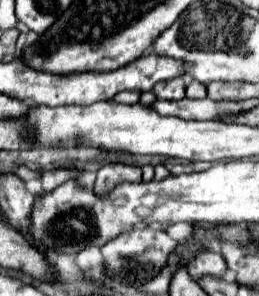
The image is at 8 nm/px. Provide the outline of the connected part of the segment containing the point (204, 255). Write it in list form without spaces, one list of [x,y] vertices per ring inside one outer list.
[[[210,249],[198,251],[196,257],[188,263],[188,273],[192,279],[198,279],[202,275],[212,275],[212,277],[222,277],[226,271],[226,263],[220,253],[214,253]]]

